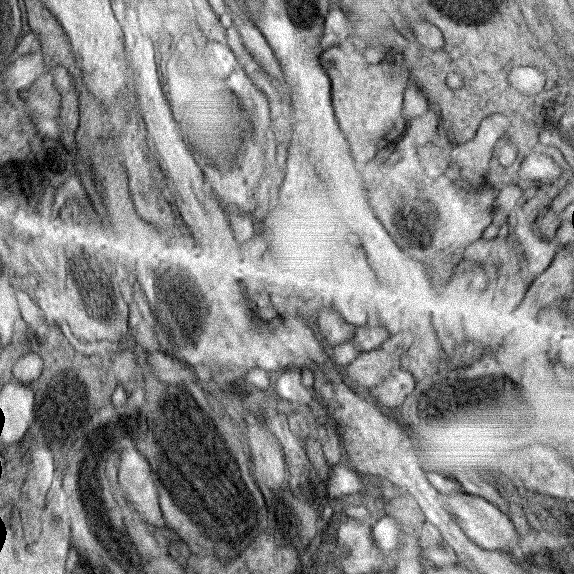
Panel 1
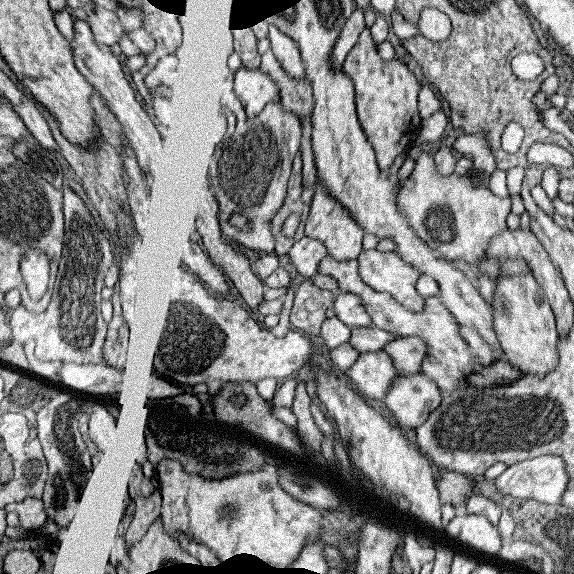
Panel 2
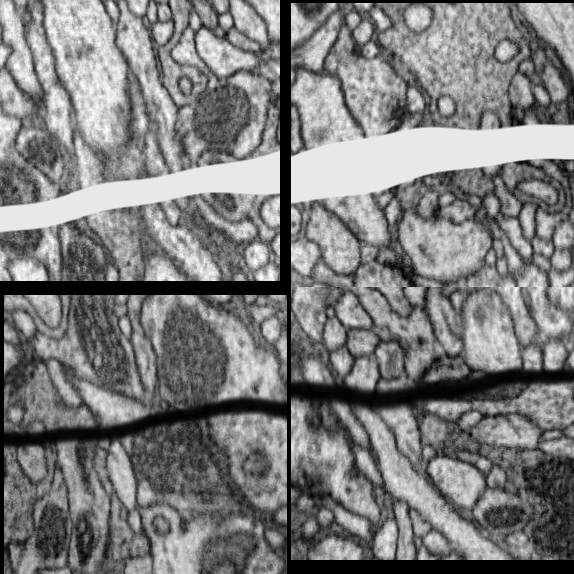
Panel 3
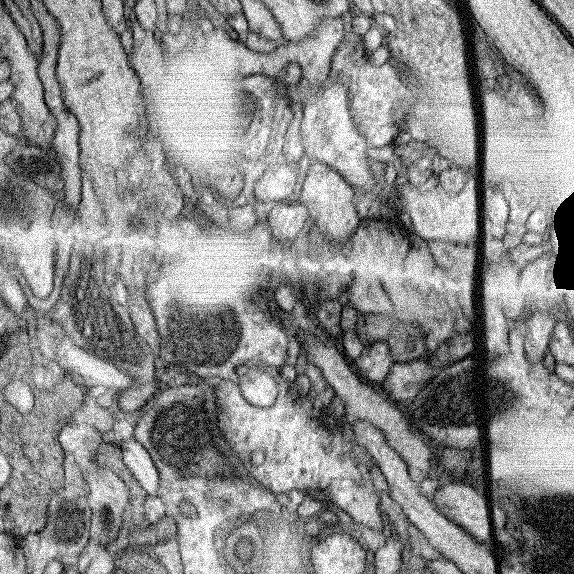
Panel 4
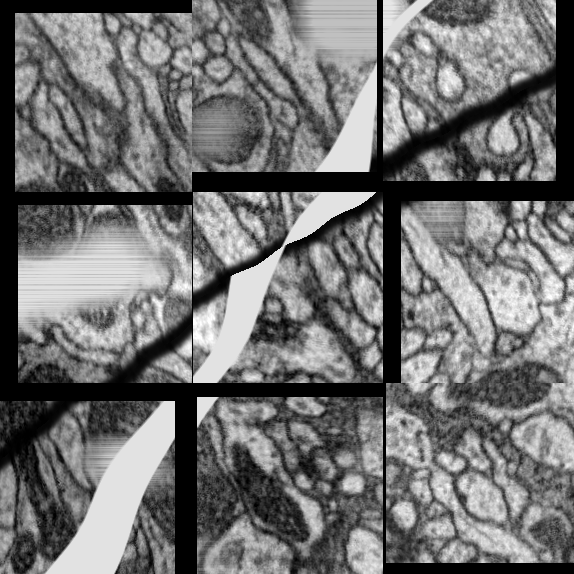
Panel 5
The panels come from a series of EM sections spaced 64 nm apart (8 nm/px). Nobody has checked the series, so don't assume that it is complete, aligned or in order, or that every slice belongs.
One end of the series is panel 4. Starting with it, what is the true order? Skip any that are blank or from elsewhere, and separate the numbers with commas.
4, 3, 2, 1, 5

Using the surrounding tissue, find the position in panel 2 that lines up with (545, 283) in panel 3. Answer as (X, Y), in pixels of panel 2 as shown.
(570, 247)

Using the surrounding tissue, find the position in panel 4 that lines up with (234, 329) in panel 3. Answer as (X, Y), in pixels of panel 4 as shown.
(249, 301)

